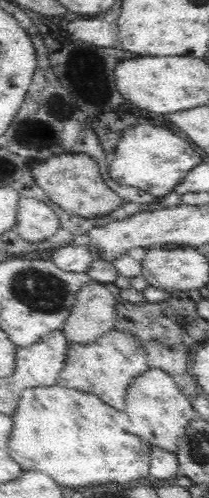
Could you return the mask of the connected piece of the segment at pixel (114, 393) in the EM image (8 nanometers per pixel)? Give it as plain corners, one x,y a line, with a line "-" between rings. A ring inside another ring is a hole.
113,329
89,344
69,343
65,362
56,382
65,388
91,393
109,406
124,411
129,384
147,369
147,355
143,347
139,347
139,342
133,339
133,335

